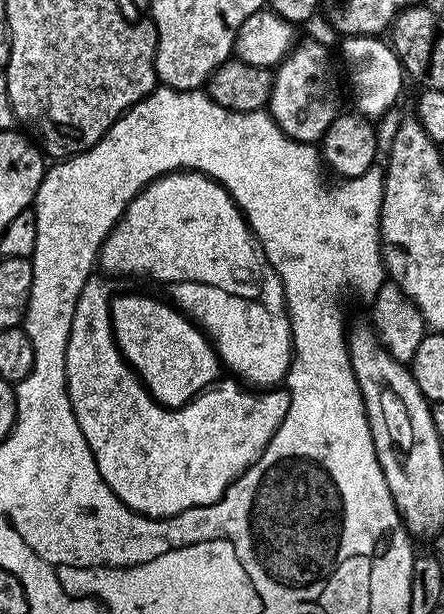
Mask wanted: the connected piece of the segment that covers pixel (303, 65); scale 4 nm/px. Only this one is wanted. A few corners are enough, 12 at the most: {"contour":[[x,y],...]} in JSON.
{"contour":[[302,41],[274,70],[269,112],[319,143],[341,112],[330,51]]}

